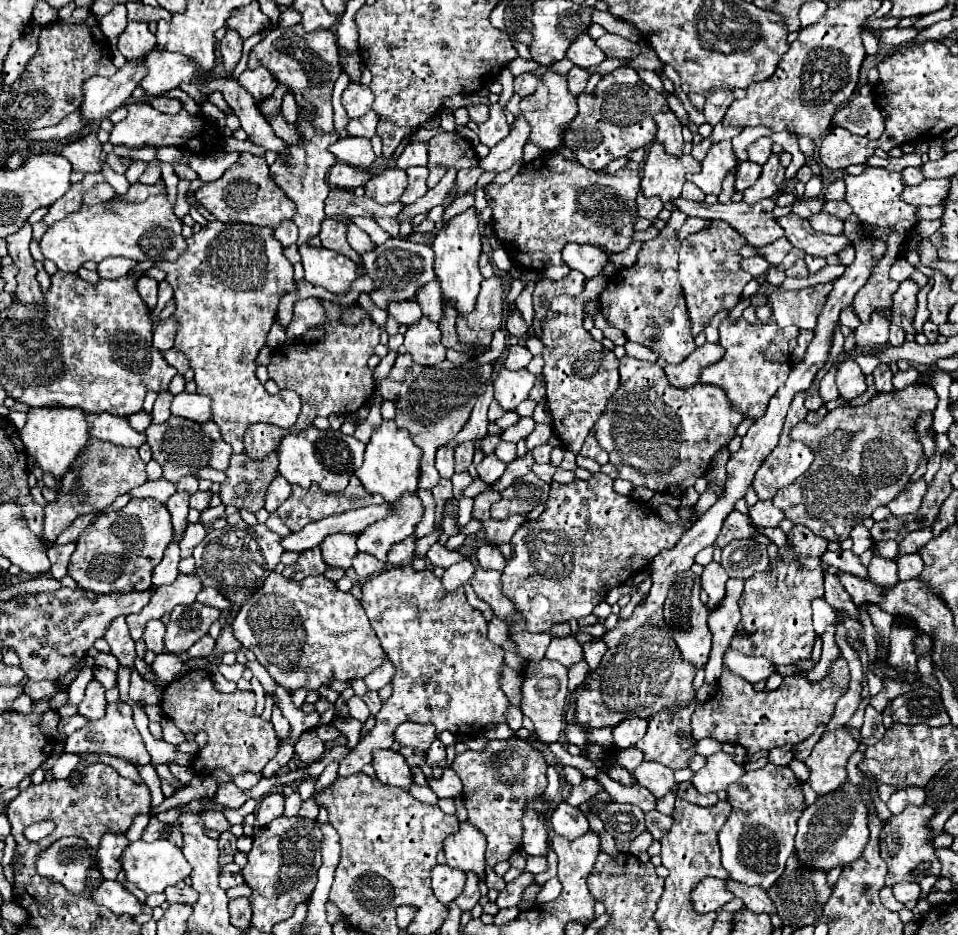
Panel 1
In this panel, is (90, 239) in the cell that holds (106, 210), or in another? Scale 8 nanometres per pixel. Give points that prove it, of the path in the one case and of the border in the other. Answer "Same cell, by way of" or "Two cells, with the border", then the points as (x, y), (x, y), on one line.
Same cell, by way of (99, 225)

